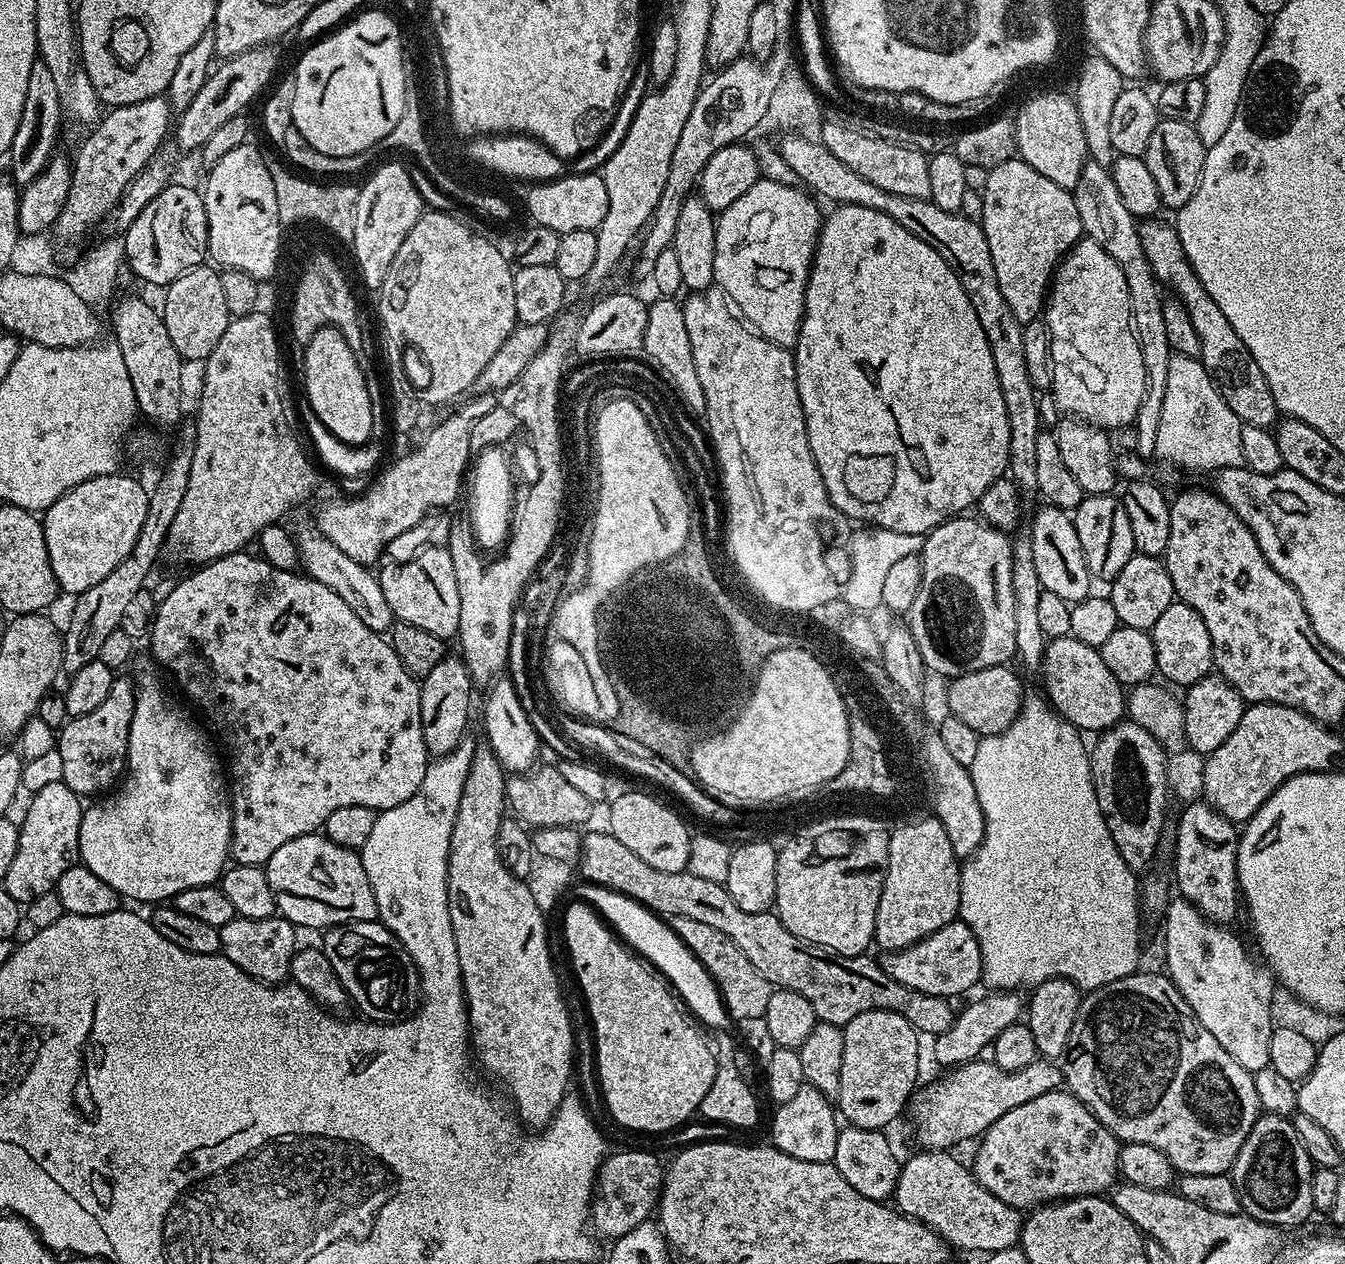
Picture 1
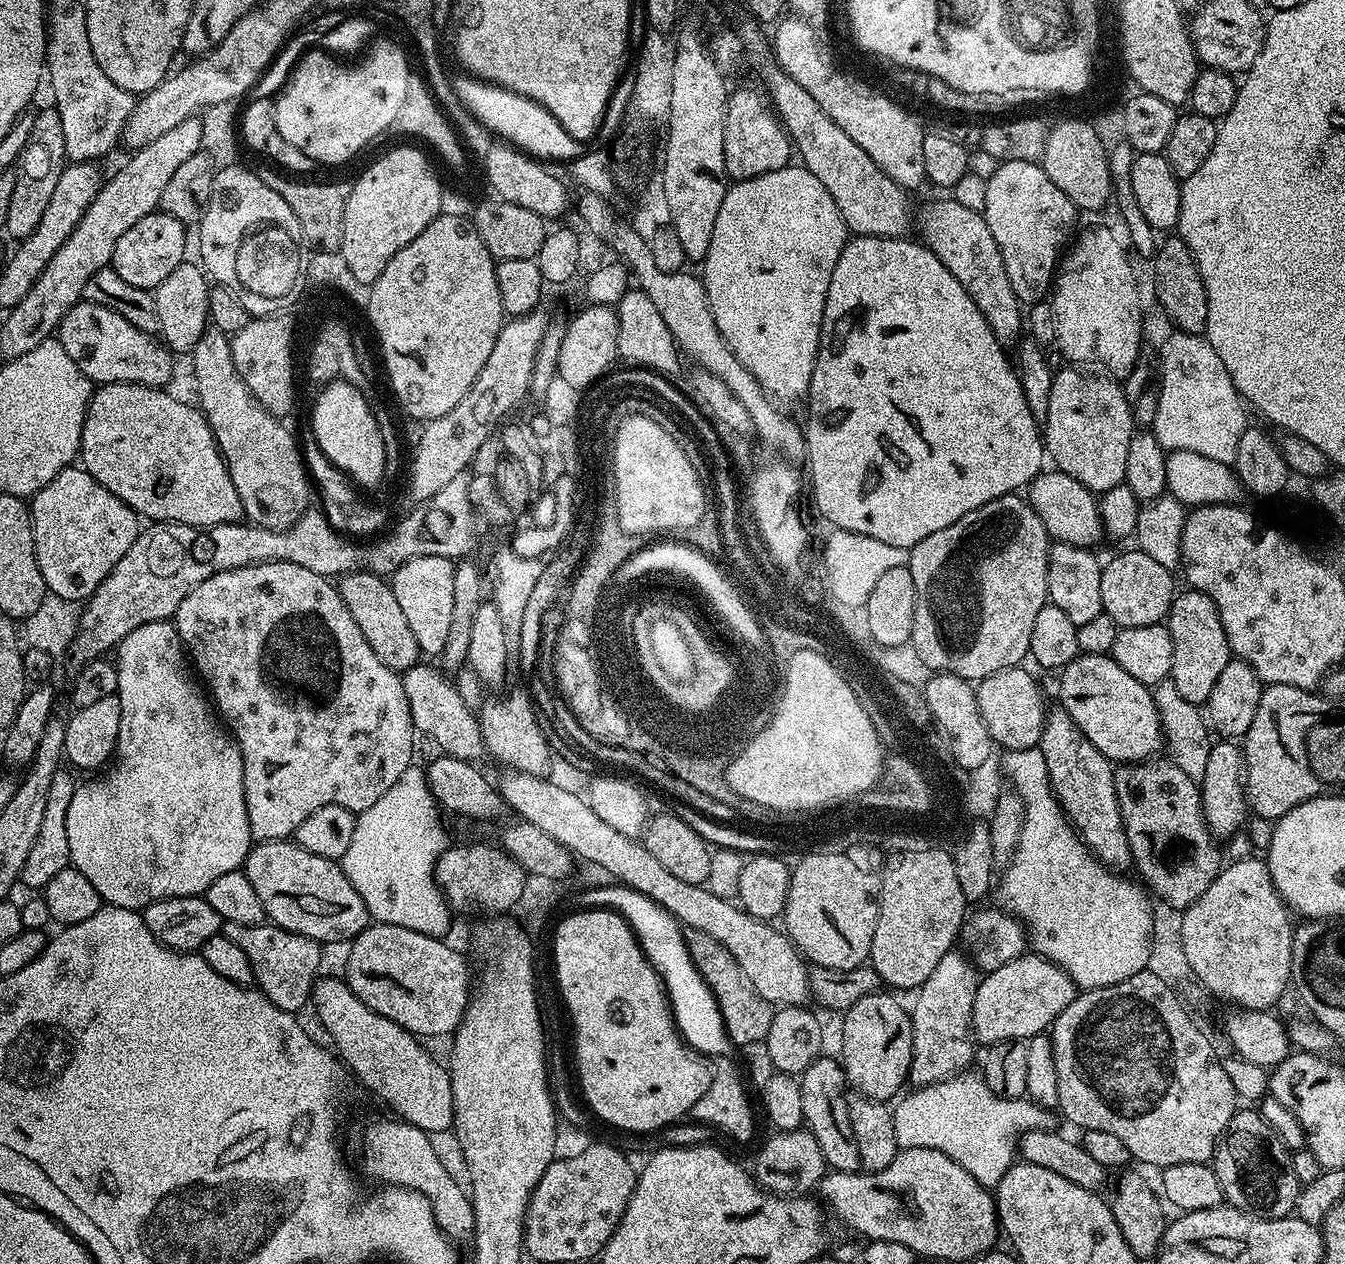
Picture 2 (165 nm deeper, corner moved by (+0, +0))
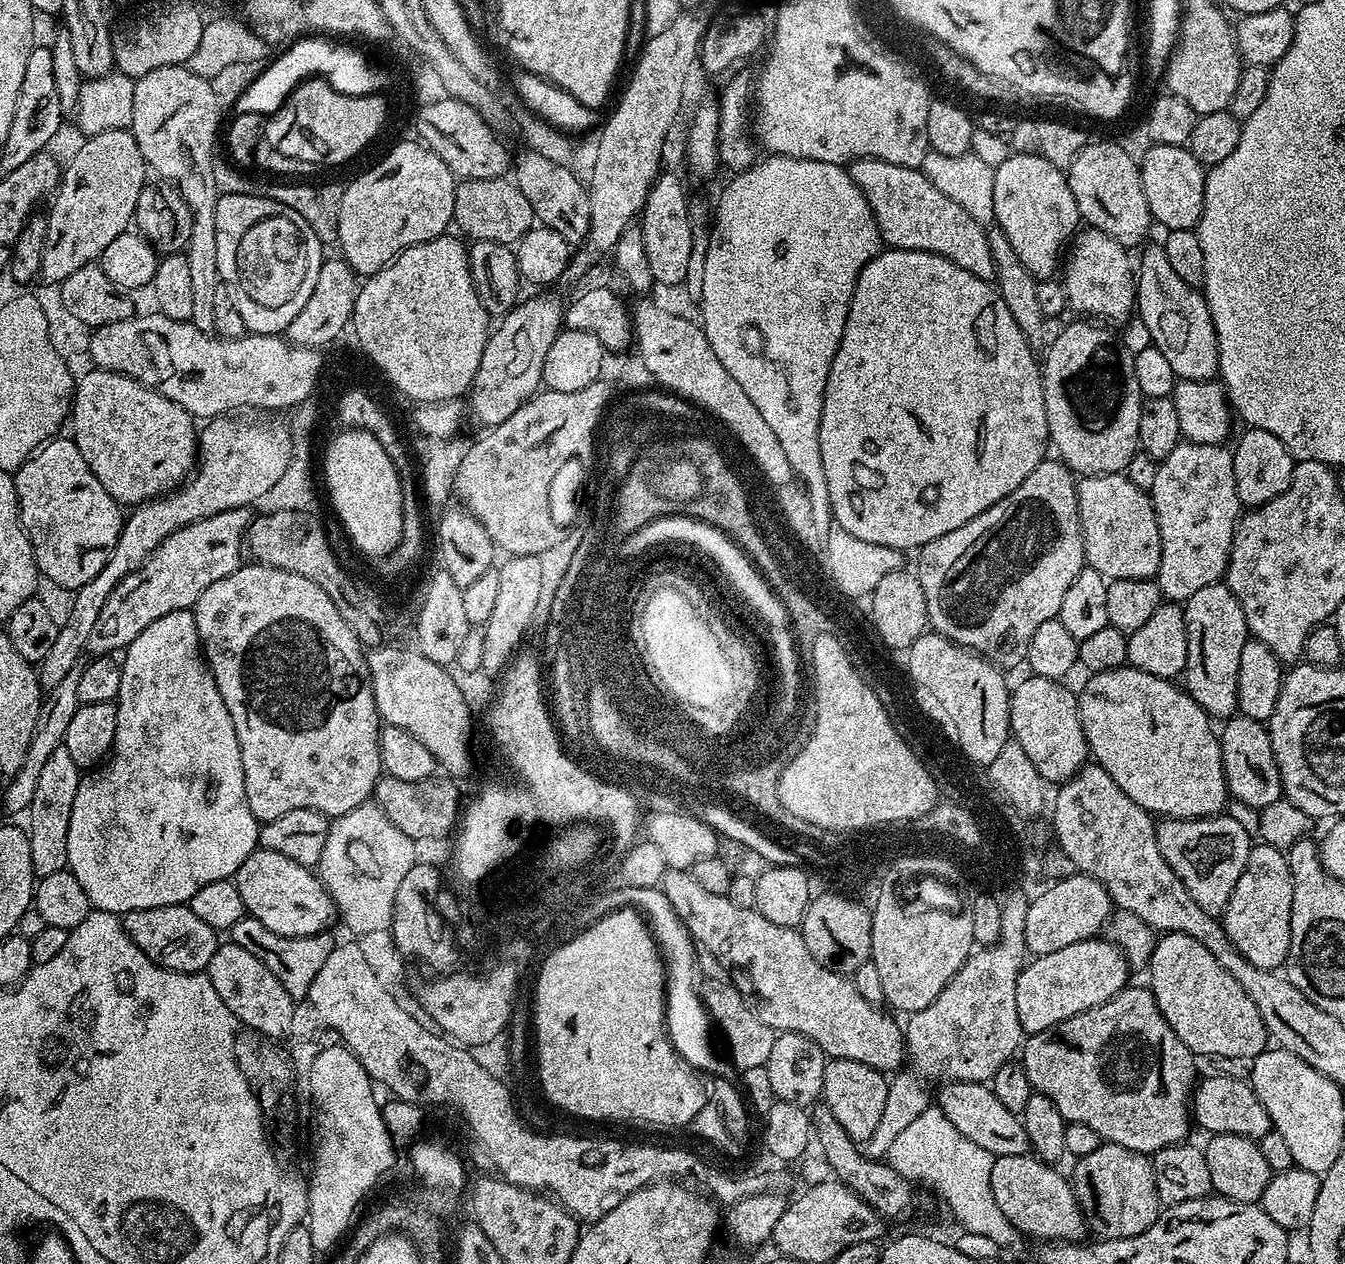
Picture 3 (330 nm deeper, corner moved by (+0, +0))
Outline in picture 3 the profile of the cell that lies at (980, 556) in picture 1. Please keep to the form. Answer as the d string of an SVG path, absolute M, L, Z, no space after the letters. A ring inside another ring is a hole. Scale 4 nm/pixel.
M1046 458L1038 467L1030 470L1026 482L1022 482L1022 486L1018 486L1018 490L1006 494L1006 498L1002 498L998 502L994 502L994 506L982 510L982 514L970 518L970 522L966 522L966 526L958 526L958 530L950 530L950 534L942 534L919 549L920 561L914 565L914 571L922 582L922 594L926 594L926 610L931 631L937 632L939 636L945 636L947 640L952 640L962 648L967 648L969 652L975 652L976 655L991 660L1001 669L1009 670L1008 668L1014 667L1015 664L1023 665L1025 663L1030 638L1034 638L1034 630L1038 630L1038 626L1042 626L1042 622L1059 617L1062 598L1066 596L1070 582L1086 567L1082 528L1078 518L1077 483L1077 477L1064 464L1064 461L1059 458Z

